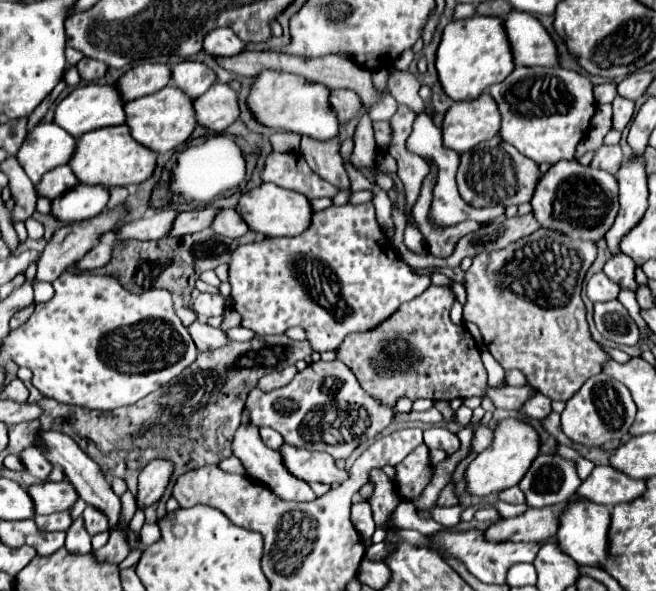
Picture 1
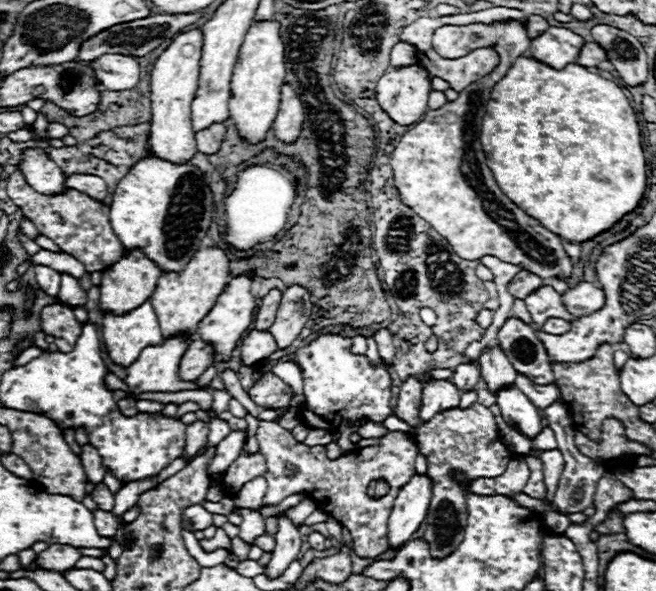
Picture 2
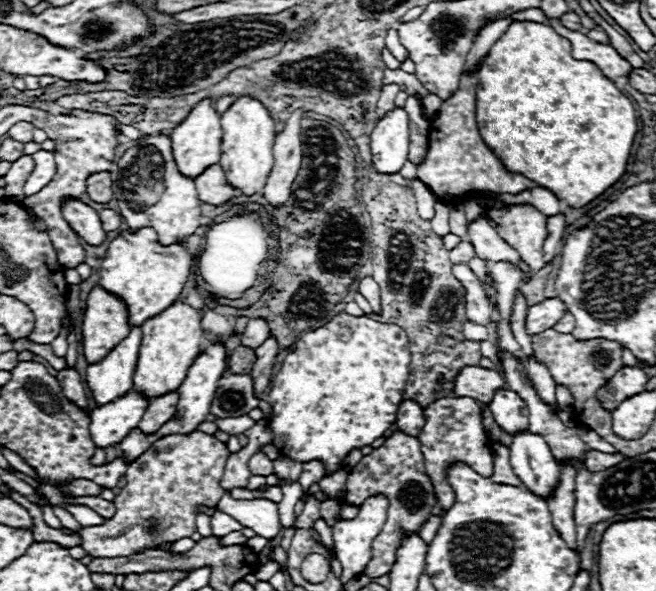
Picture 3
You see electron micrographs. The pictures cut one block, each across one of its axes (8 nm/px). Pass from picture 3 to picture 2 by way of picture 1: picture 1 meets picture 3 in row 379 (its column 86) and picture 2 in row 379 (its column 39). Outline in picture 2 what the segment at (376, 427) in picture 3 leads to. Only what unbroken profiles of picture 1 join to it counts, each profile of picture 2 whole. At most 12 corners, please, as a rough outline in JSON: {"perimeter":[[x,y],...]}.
{"perimeter":[[324,334],[294,352],[304,376],[302,422],[392,414],[386,364]]}

